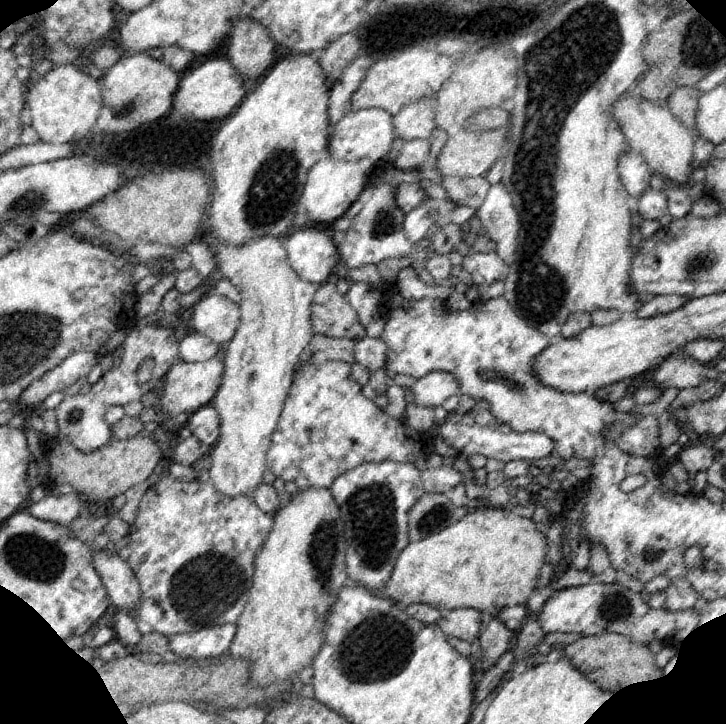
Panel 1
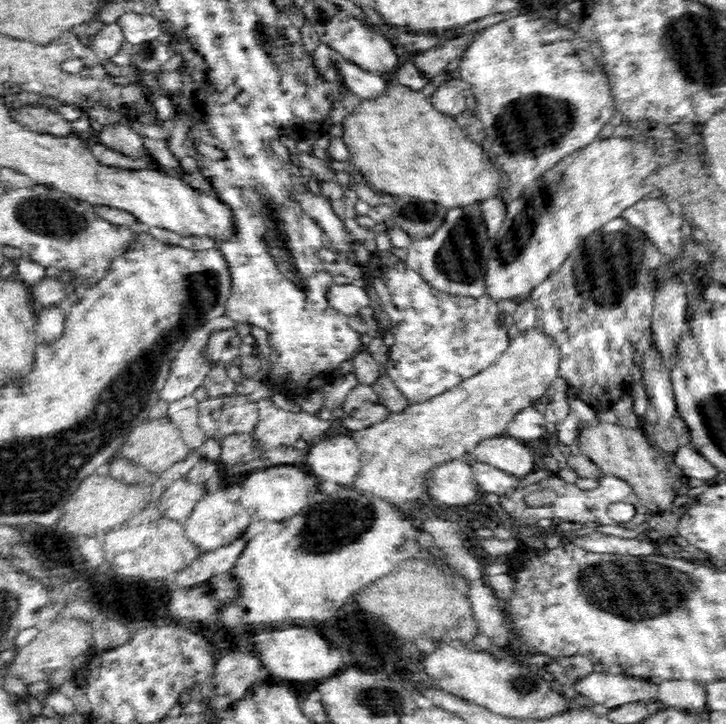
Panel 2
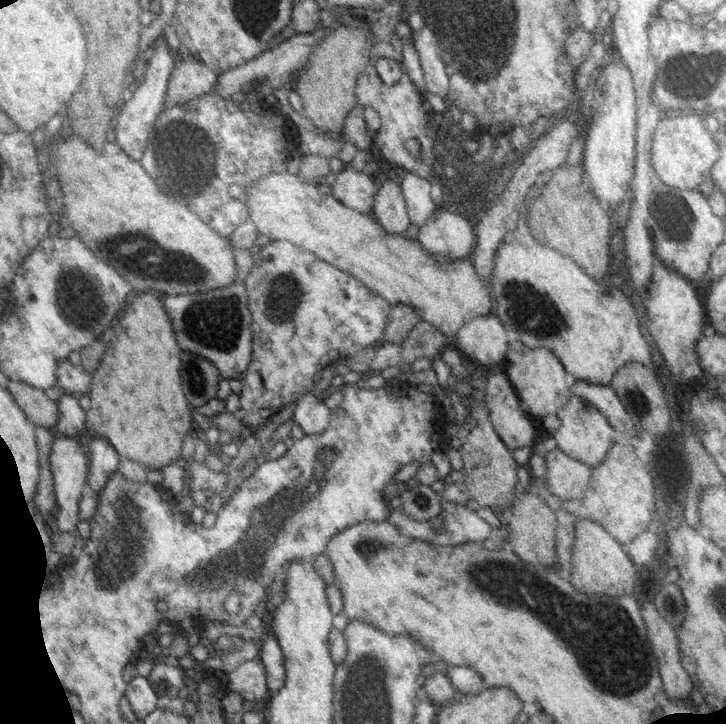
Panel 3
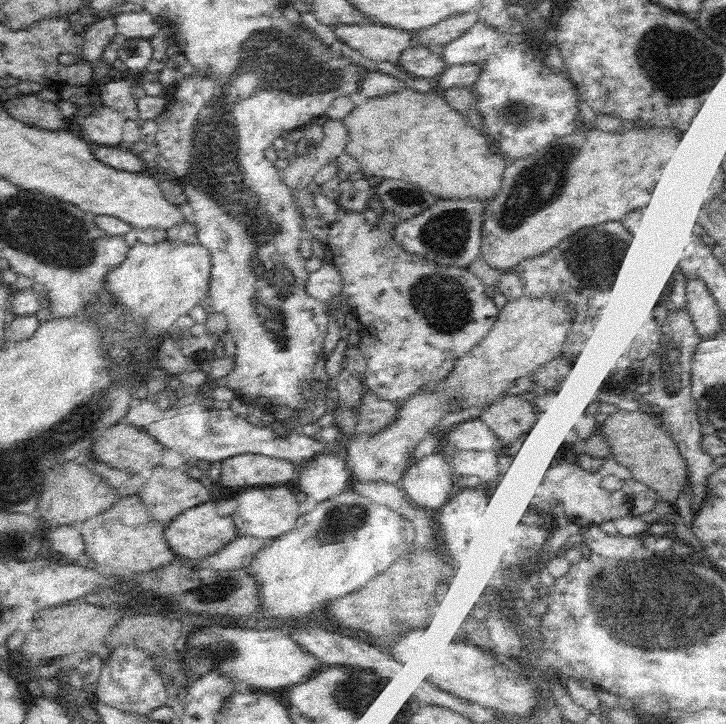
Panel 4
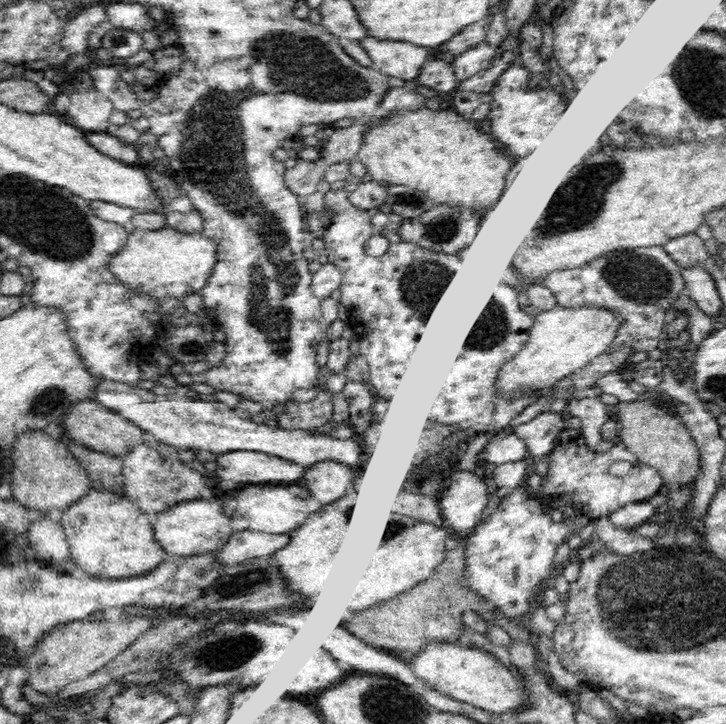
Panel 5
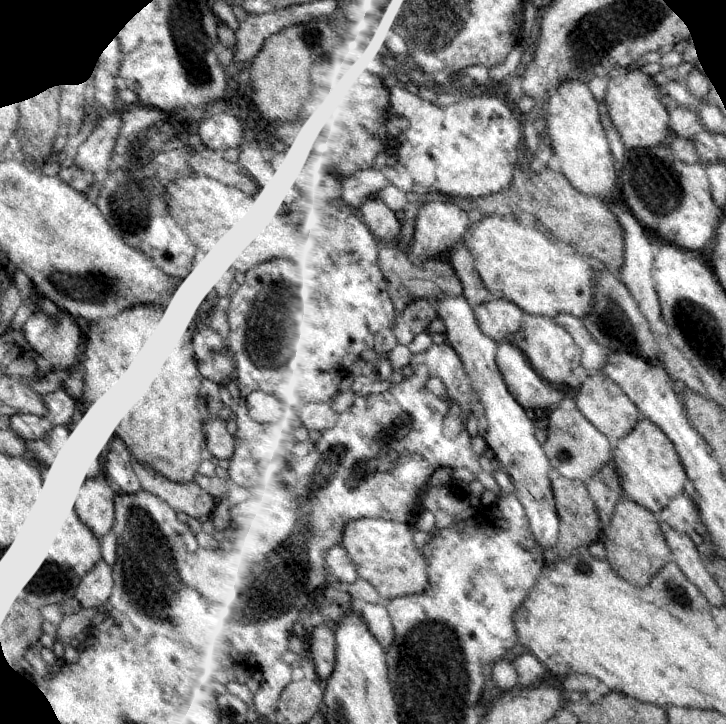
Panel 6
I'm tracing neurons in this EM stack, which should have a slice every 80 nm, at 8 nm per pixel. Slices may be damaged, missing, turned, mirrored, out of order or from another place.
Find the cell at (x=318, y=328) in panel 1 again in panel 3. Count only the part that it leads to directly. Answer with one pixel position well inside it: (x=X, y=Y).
(x=426, y=340)

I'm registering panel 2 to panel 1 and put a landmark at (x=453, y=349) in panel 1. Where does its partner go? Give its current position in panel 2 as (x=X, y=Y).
(x=299, y=310)

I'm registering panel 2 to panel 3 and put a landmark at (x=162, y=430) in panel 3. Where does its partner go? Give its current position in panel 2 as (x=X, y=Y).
(x=384, y=159)

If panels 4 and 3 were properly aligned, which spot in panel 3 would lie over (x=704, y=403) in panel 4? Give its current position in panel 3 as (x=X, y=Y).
(x=268, y=40)

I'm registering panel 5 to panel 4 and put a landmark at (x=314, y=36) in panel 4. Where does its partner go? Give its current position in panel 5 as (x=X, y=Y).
(x=326, y=43)

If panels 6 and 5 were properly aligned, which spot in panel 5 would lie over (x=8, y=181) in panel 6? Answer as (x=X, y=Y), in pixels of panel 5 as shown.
(x=719, y=183)

